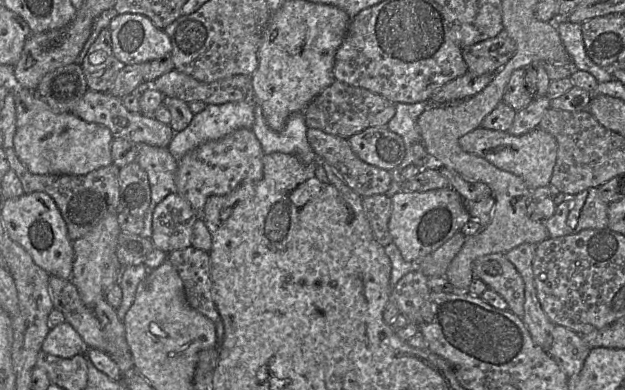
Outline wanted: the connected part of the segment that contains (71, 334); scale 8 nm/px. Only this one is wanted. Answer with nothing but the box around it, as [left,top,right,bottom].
[41,322,89,358]

